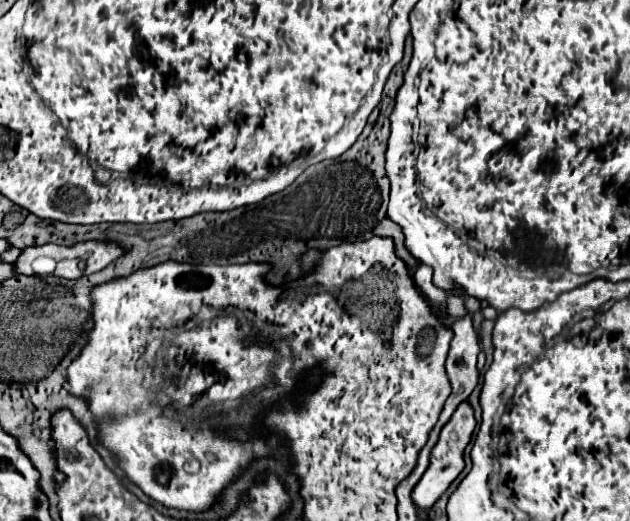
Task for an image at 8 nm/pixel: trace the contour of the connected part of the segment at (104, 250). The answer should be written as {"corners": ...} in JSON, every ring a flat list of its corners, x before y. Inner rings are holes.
{"corners":[[86,240,74,246,58,246,58,244,44,244,26,248,20,258,16,260,16,272,36,276,32,270,32,262,40,256,48,256,56,260,56,270,52,272,58,278,80,278,84,274,98,272,106,268,112,260,120,258,126,250,120,248,116,242,106,240]]}

